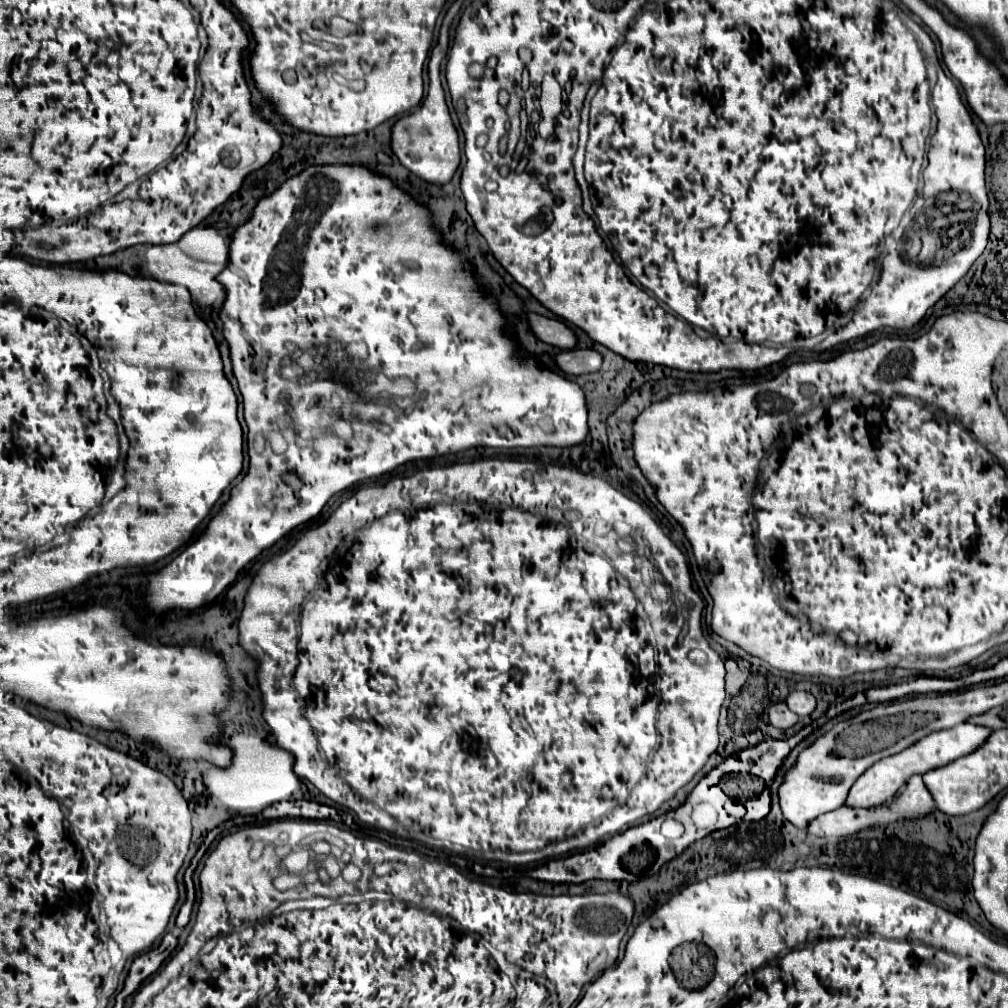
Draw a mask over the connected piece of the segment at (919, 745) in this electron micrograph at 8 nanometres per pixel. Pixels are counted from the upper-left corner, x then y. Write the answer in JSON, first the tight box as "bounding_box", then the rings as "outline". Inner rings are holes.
{"bounding_box":[846,724,992,808],"outline":[[[958,724],[954,728],[948,730],[940,730],[940,732],[932,732],[928,736],[924,736],[922,740],[918,740],[916,744],[908,746],[906,750],[892,754],[888,758],[878,760],[874,766],[870,766],[852,786],[850,794],[848,794],[848,802],[846,806],[860,806],[860,808],[870,808],[870,806],[878,806],[884,804],[888,800],[892,800],[896,796],[896,792],[906,784],[906,780],[912,774],[926,774],[926,770],[934,770],[940,766],[946,766],[948,762],[954,762],[956,758],[968,756],[972,754],[972,750],[976,750],[978,746],[982,746],[988,736],[992,734],[992,730],[988,730],[988,726],[976,726],[976,724]]]}

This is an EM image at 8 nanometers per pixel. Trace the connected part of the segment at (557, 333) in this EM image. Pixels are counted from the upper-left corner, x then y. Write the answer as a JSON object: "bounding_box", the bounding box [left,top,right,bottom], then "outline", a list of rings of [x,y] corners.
{"bounding_box":[528,314,576,350],"outline":[[[528,314],[530,326],[534,330],[534,334],[546,342],[552,344],[556,348],[562,350],[572,350],[576,348],[576,334],[572,328],[568,328],[562,320],[554,320],[554,318],[544,318],[538,314]]]}

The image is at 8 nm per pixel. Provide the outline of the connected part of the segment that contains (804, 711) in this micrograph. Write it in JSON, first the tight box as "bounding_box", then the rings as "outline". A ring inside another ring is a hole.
{"bounding_box":[786,692,816,716],"outline":[[[792,692],[786,698],[786,704],[792,712],[796,712],[798,716],[810,716],[816,708],[816,698],[808,692]]]}

